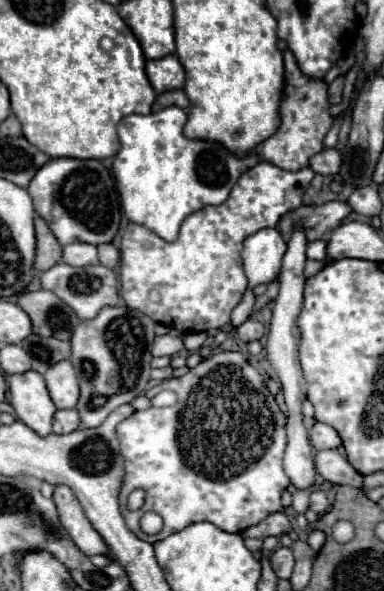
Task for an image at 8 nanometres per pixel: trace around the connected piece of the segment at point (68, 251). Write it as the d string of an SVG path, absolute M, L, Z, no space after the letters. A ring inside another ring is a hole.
M71 243L63 247L63 263L73 267L87 267L87 265L99 265L97 259L97 247L85 245L85 243Z

